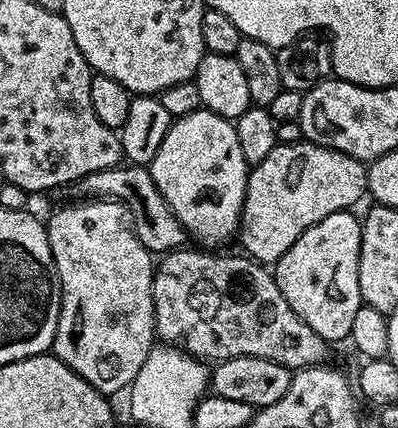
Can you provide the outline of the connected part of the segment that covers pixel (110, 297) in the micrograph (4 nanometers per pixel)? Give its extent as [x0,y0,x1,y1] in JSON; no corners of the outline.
[45,199,156,397]

